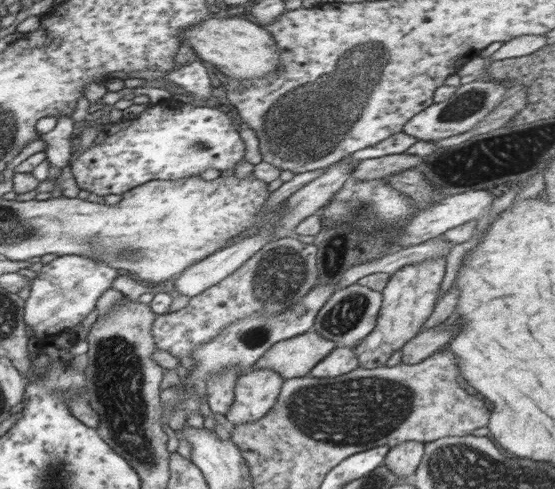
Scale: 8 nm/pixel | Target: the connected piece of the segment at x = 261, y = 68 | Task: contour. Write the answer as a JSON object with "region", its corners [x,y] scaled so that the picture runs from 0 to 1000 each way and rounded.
{"region":[[[386,37],[342,51],[328,67],[328,96],[348,102],[364,125],[382,129],[418,162],[465,162],[494,149],[505,135],[505,108],[494,76],[454,37]]]}

